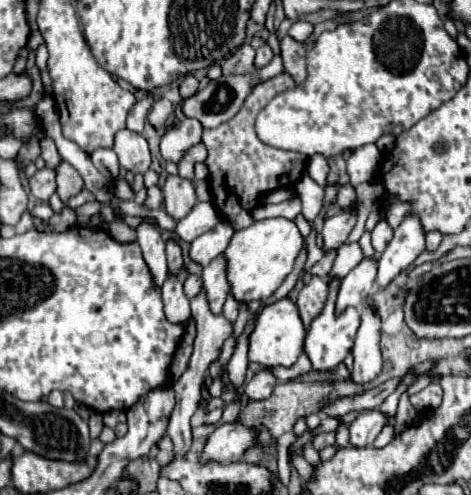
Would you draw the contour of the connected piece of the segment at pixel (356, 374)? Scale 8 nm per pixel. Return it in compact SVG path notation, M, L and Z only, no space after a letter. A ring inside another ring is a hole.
M364 302L362 308L362 324L358 328L354 348L354 368L350 372L350 380L356 384L372 382L382 368L380 354L380 318L372 312L370 302Z

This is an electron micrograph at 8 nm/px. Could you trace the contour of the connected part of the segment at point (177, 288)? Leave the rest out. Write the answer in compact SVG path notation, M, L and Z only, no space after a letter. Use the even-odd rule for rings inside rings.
M186 272L180 276L168 276L168 280L162 286L164 314L168 322L180 324L182 328L188 328L188 322L190 322L190 300L182 292L182 284L186 276L188 276Z

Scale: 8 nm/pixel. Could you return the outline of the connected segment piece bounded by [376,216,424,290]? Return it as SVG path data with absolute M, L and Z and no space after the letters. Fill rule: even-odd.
M408 216L394 232L388 248L378 258L376 286L386 288L402 270L406 270L424 250L424 230L418 216Z

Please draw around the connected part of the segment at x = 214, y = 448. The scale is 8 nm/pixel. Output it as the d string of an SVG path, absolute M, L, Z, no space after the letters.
M240 422L218 426L206 440L206 446L200 454L200 462L220 462L230 464L238 462L244 450L256 444L256 432L242 426Z

